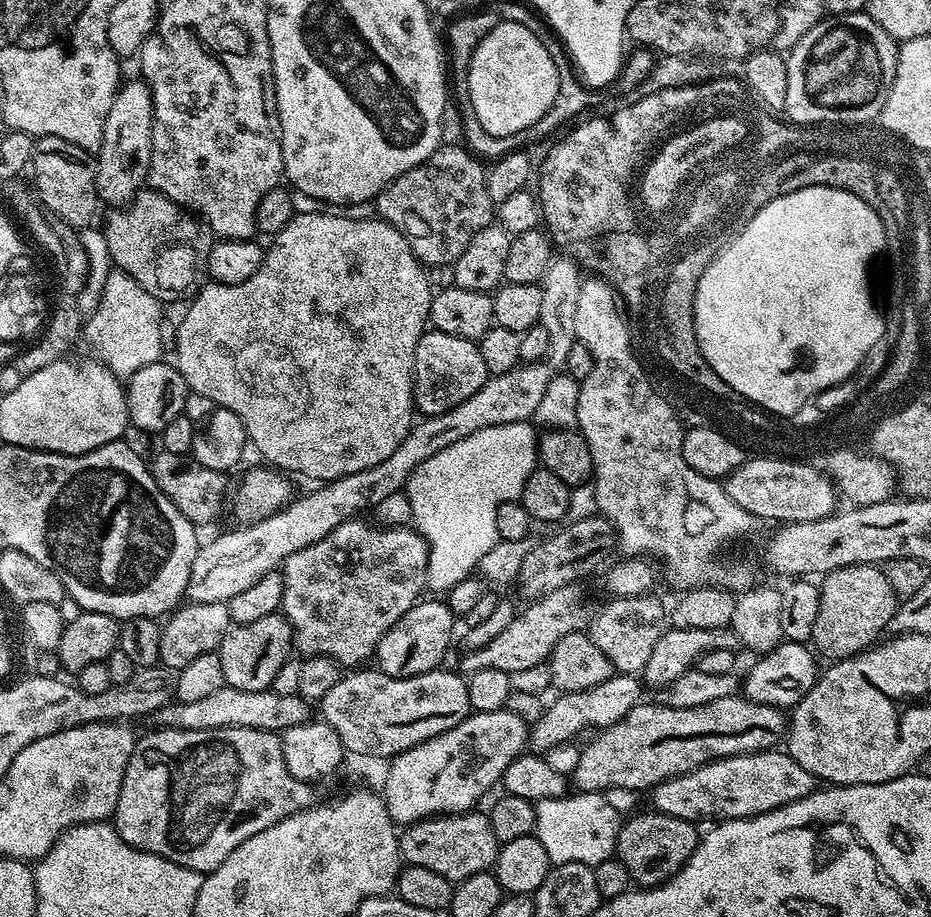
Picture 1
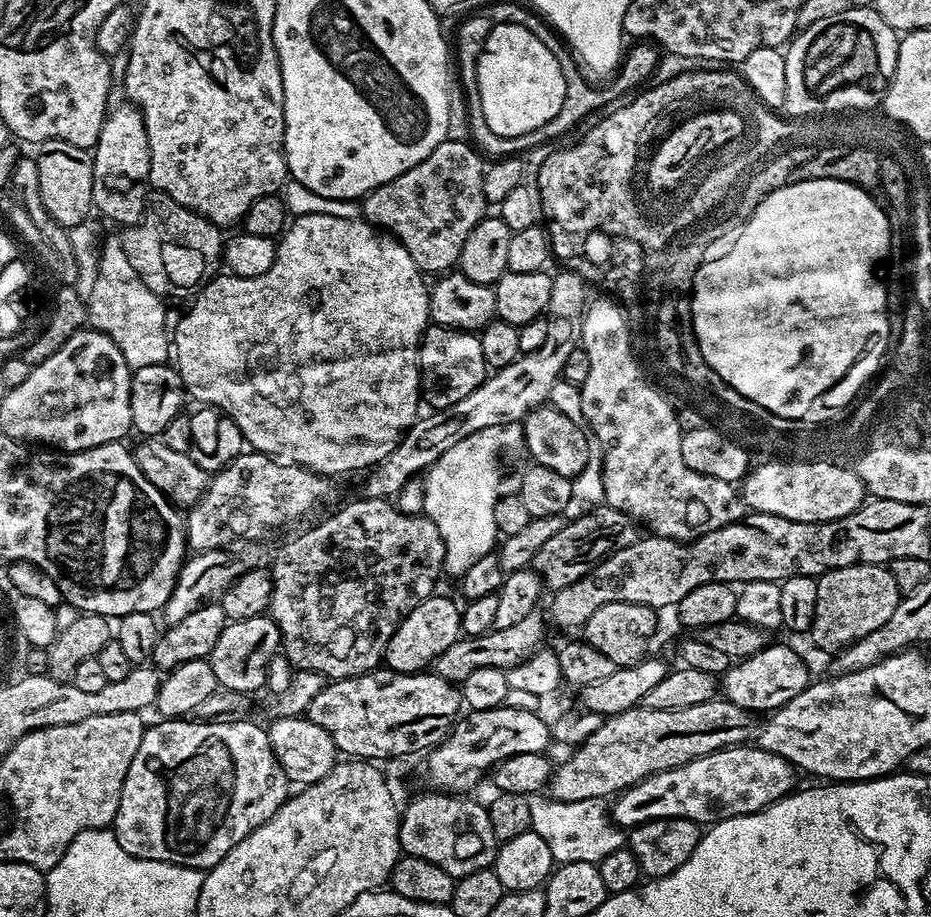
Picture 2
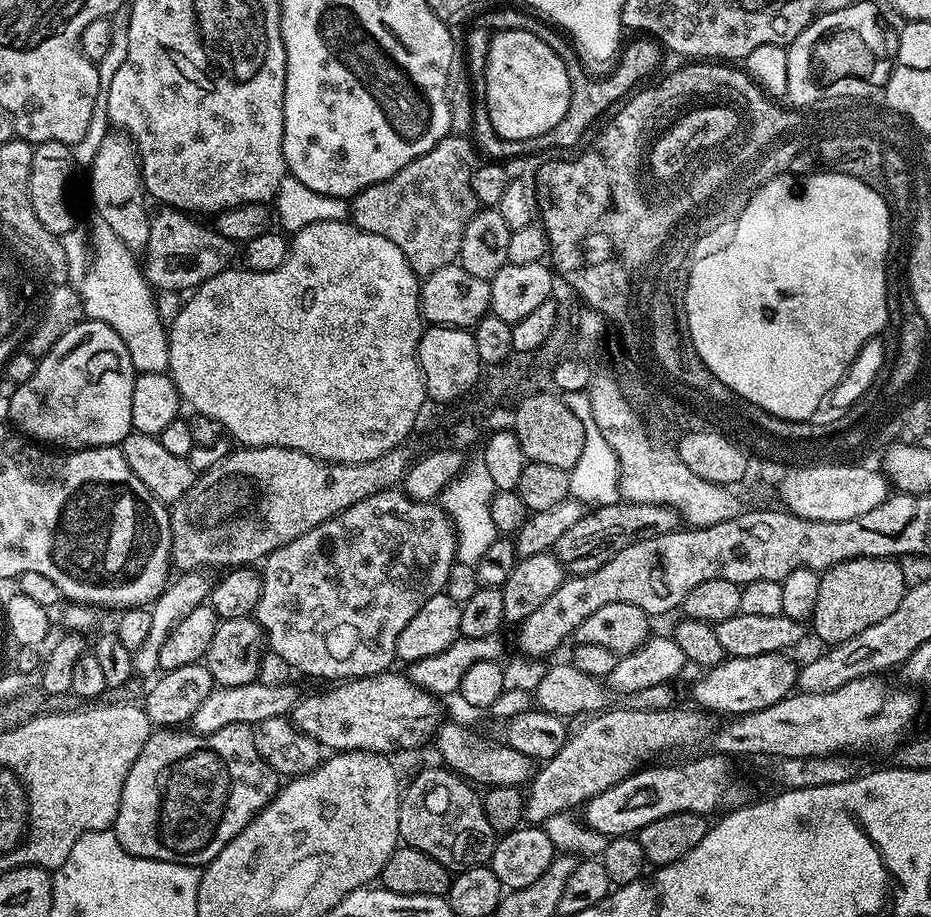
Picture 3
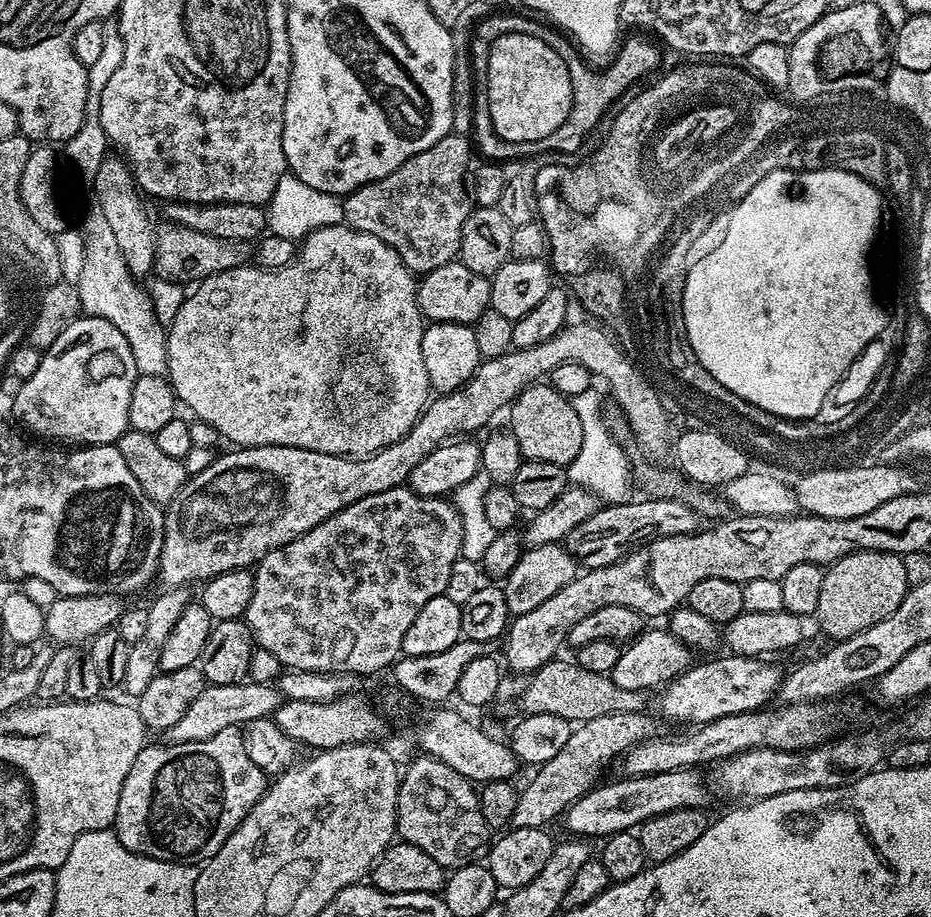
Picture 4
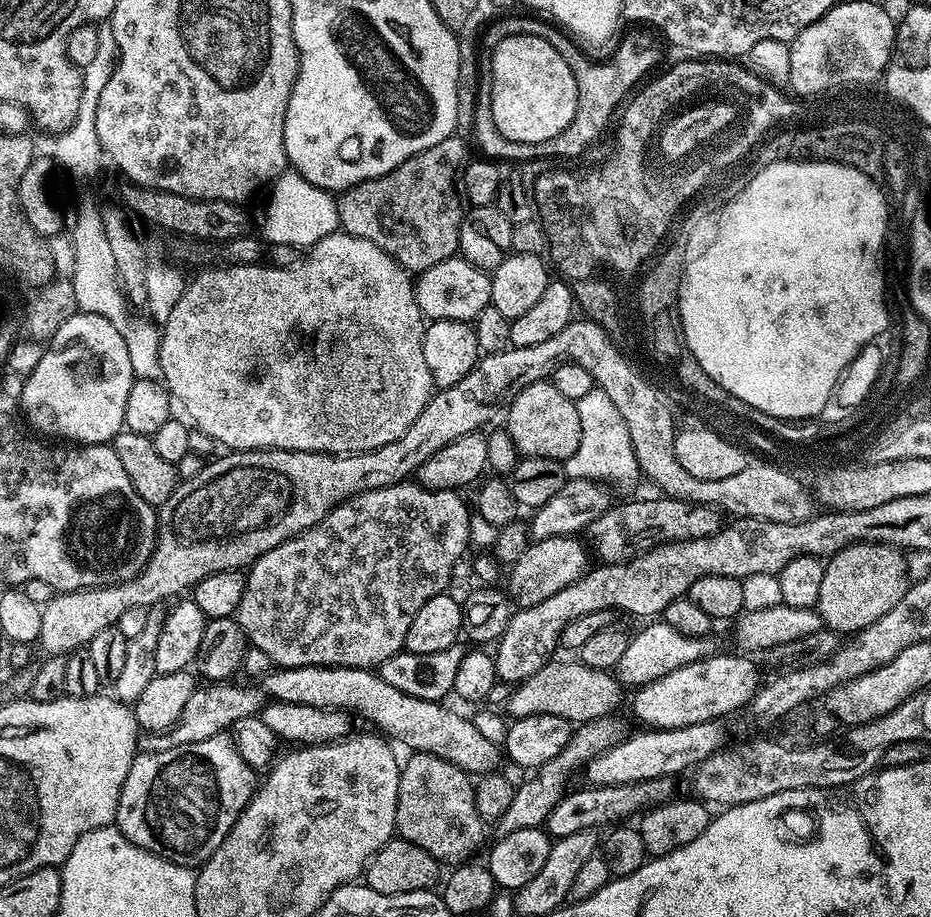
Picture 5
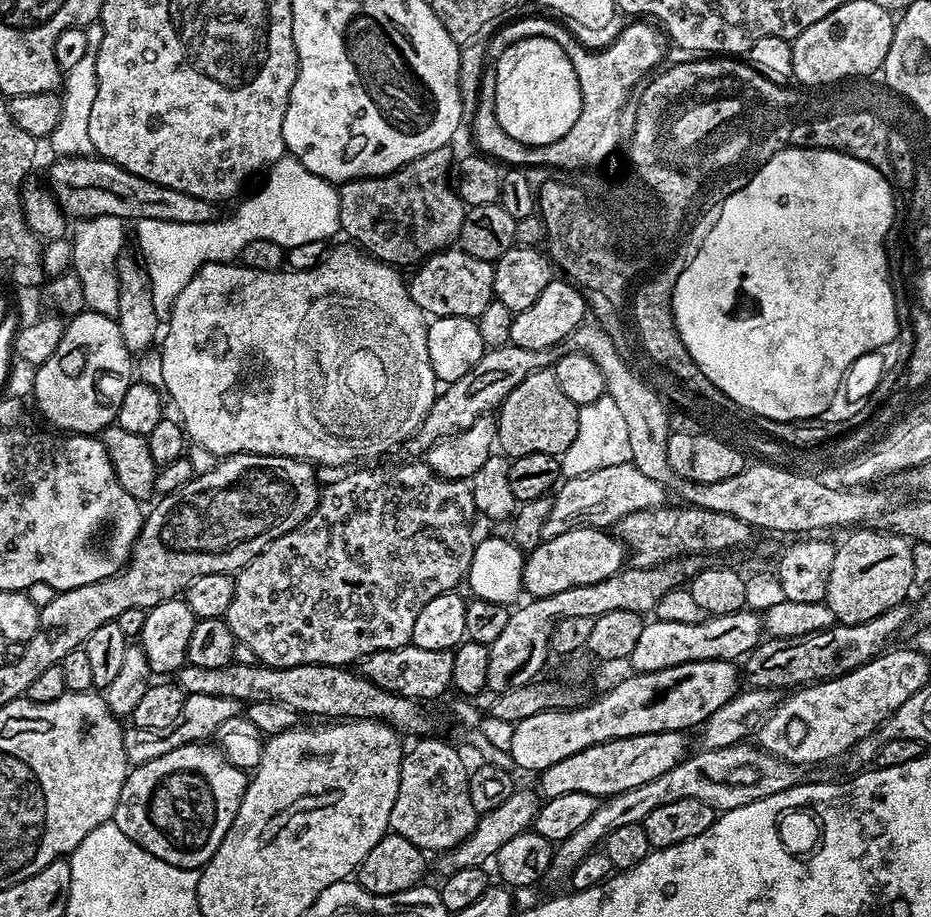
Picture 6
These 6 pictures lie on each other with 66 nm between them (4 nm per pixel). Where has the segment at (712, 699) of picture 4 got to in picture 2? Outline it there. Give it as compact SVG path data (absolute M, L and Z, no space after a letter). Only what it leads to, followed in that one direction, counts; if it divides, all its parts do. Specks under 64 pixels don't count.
M772 642L758 654L733 663L722 677L722 696L753 714L771 714L790 702L790 698L798 698L809 683L808 668L803 658L790 645Z

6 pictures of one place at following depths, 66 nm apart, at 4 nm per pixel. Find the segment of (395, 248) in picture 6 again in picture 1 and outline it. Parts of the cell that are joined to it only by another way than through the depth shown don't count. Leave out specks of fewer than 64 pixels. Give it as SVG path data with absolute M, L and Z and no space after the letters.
M441 146L430 158L387 184L376 197L376 216L403 234L421 264L455 264L462 250L470 246L470 238L493 223L486 168L479 162L467 147Z

